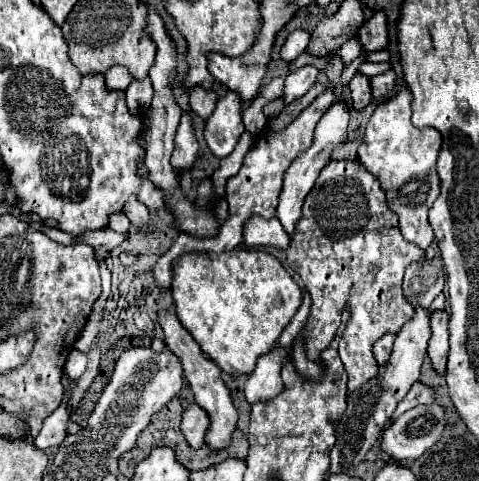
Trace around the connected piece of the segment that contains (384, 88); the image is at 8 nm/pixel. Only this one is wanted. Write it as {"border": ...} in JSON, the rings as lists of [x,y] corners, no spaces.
{"border":[[[388,70],[388,72],[380,74],[380,76],[372,76],[370,86],[372,86],[372,96],[374,98],[382,98],[382,96],[392,94],[394,88],[396,88],[396,72]]]}

